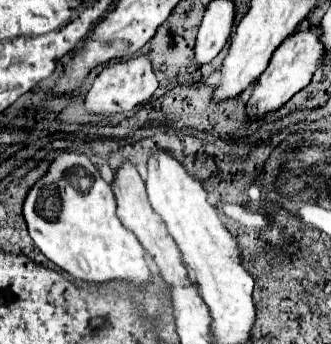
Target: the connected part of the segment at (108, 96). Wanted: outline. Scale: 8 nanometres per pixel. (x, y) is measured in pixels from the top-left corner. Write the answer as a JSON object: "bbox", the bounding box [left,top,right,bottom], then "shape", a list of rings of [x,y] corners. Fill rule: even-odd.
{"bbox":[84,56,158,116],"shape":[[[148,56],[120,60],[120,62],[108,64],[98,74],[92,88],[84,96],[84,106],[90,114],[98,114],[98,116],[110,116],[110,114],[118,114],[118,112],[132,112],[138,106],[148,104],[150,98],[154,96],[156,88],[158,88],[158,80],[152,72],[152,64],[150,64]]]}

